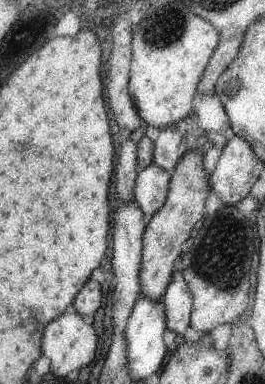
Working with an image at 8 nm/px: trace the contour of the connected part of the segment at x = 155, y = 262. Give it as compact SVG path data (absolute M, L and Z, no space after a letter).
M199 150L187 151L176 164L171 175L170 193L167 194L167 204L153 214L149 224L142 234L142 260L139 271L141 292L151 300L161 300L167 285L173 280L173 260L181 256L183 242L191 236L193 226L203 218L205 198L210 196L207 176L203 172L203 162Z

